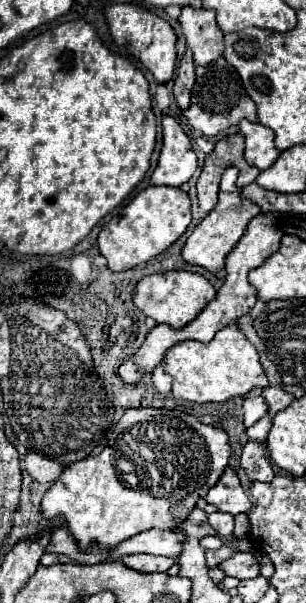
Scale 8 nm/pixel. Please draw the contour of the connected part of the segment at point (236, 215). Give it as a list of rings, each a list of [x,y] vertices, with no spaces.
[[[234,166],[226,168],[226,172],[222,174],[220,196],[218,196],[216,208],[194,228],[194,232],[188,236],[188,240],[186,240],[184,248],[182,248],[182,256],[184,256],[184,260],[188,264],[202,266],[208,272],[212,272],[216,278],[224,278],[226,276],[226,270],[224,270],[226,256],[232,252],[232,248],[242,238],[248,222],[260,212],[260,208],[256,208],[256,204],[252,204],[248,200],[242,200],[240,188],[236,186],[236,178],[238,178],[238,170]]]

